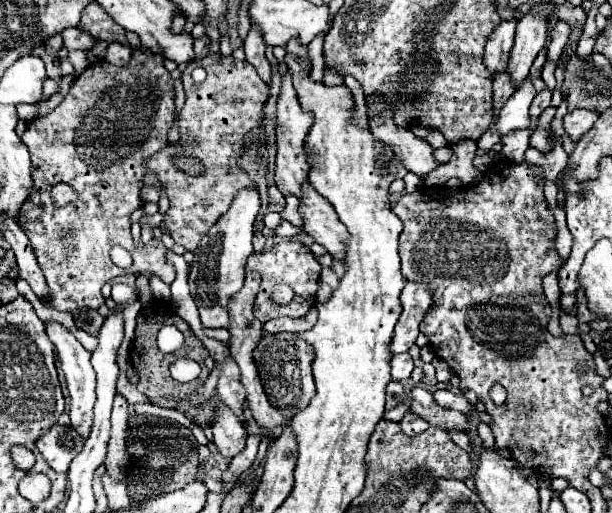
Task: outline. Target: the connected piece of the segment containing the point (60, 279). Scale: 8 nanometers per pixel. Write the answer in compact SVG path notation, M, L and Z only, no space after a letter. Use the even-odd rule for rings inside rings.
M135 50L133 58L127 66L113 66L105 60L97 60L73 82L67 98L47 116L31 120L25 134L21 136L23 144L31 152L31 178L33 178L33 192L23 202L19 212L19 224L31 240L35 250L37 262L47 278L47 286L53 294L53 308L61 312L71 312L75 308L99 308L105 298L101 288L115 276L123 276L127 272L133 274L159 274L165 284L171 284L175 278L173 264L165 258L167 248L159 246L157 240L149 242L149 246L137 246L131 238L131 212L141 208L143 202L139 198L139 190L143 188L145 166L143 160L151 154L163 150L167 146L167 132L175 120L175 90L173 78L163 66L163 58L159 54ZM67 182L75 192L75 202L69 202L61 208L49 198L49 190L59 184ZM121 244L133 256L133 266L127 270L117 268L111 258L109 250Z

